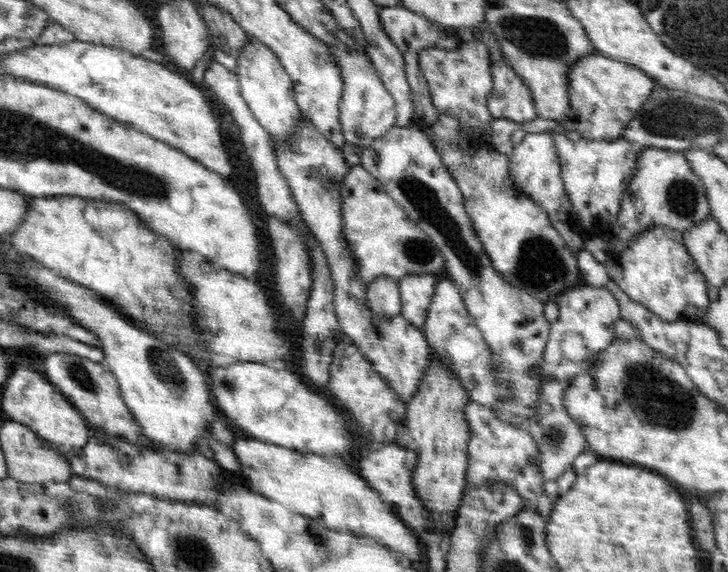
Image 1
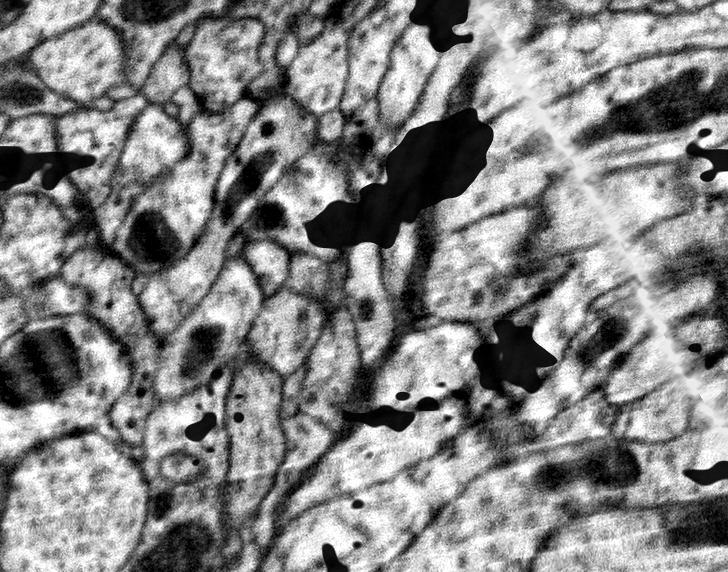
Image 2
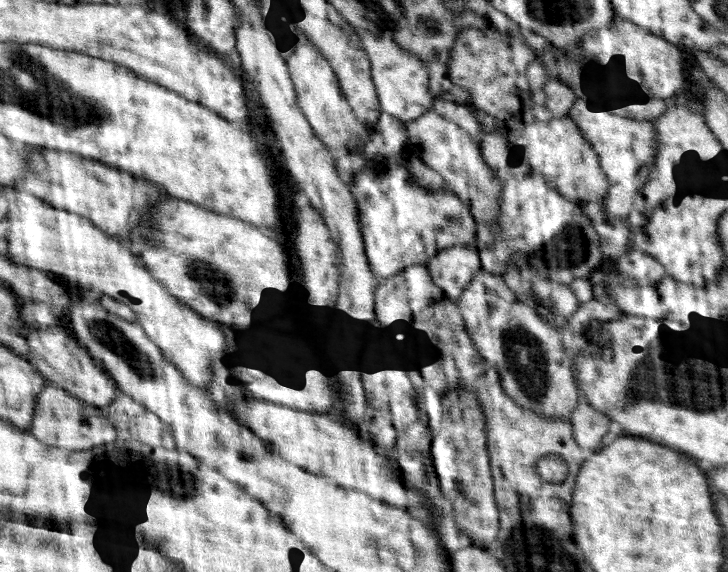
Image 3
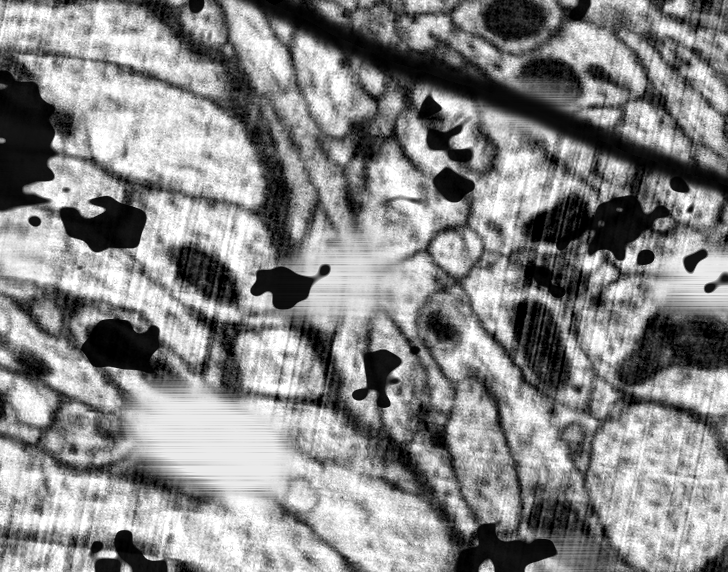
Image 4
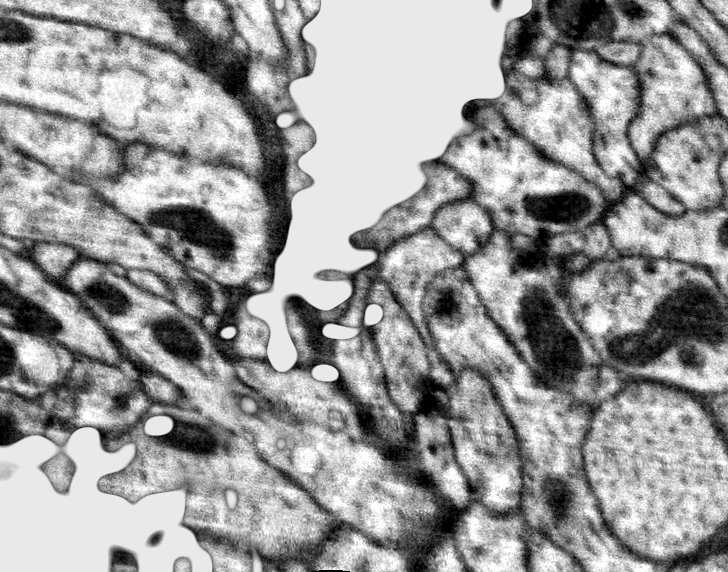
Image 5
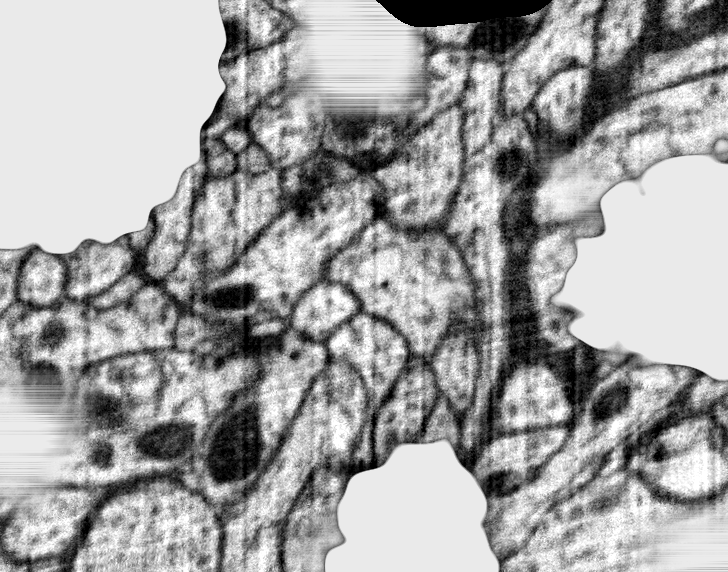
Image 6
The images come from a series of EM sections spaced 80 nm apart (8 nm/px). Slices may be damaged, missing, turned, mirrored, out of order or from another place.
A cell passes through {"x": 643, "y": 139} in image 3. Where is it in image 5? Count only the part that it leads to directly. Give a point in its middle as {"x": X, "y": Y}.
{"x": 613, "y": 92}

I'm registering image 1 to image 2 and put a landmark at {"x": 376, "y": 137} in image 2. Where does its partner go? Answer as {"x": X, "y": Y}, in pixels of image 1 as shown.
{"x": 305, "y": 171}

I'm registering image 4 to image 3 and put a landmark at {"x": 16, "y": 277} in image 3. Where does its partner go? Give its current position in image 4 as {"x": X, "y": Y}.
{"x": 22, "y": 293}

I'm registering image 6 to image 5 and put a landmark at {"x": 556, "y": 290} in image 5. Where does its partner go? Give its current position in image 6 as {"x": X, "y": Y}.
{"x": 231, "y": 379}

